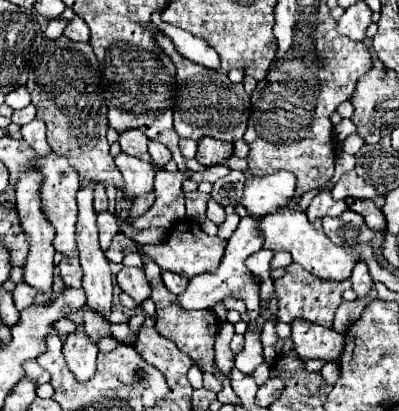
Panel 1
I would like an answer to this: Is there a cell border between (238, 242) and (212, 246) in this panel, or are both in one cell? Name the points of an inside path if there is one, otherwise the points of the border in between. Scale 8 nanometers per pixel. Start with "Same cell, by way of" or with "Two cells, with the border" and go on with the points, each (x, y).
Two cells, with the border (189, 279), (203, 273), (215, 272), (223, 260), (228, 240)

